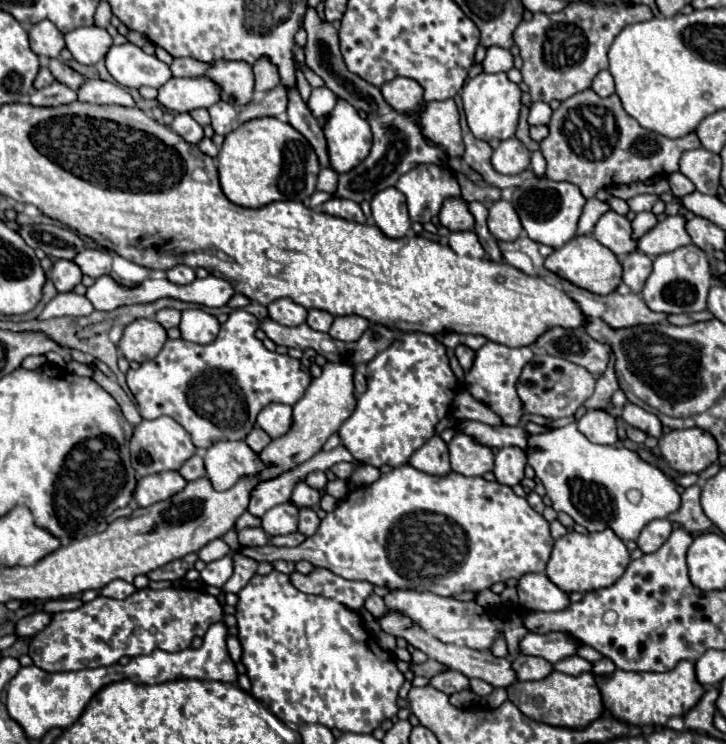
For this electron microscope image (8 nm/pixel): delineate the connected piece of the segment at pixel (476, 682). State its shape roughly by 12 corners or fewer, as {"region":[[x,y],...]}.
{"region":[[479,678],[469,680],[471,692],[487,696],[493,690],[491,684]]}

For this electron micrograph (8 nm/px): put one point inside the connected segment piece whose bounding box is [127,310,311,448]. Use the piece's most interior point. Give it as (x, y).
(215, 391)

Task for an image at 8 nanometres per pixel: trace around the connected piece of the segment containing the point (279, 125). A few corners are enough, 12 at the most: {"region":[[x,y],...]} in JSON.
{"region":[[273,116],[225,136],[217,170],[233,204],[307,200],[319,160]]}

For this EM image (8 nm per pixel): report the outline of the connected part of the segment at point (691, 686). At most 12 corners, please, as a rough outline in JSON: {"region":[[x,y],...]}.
{"region":[[693,662],[595,676],[627,726],[665,726],[703,696]]}

